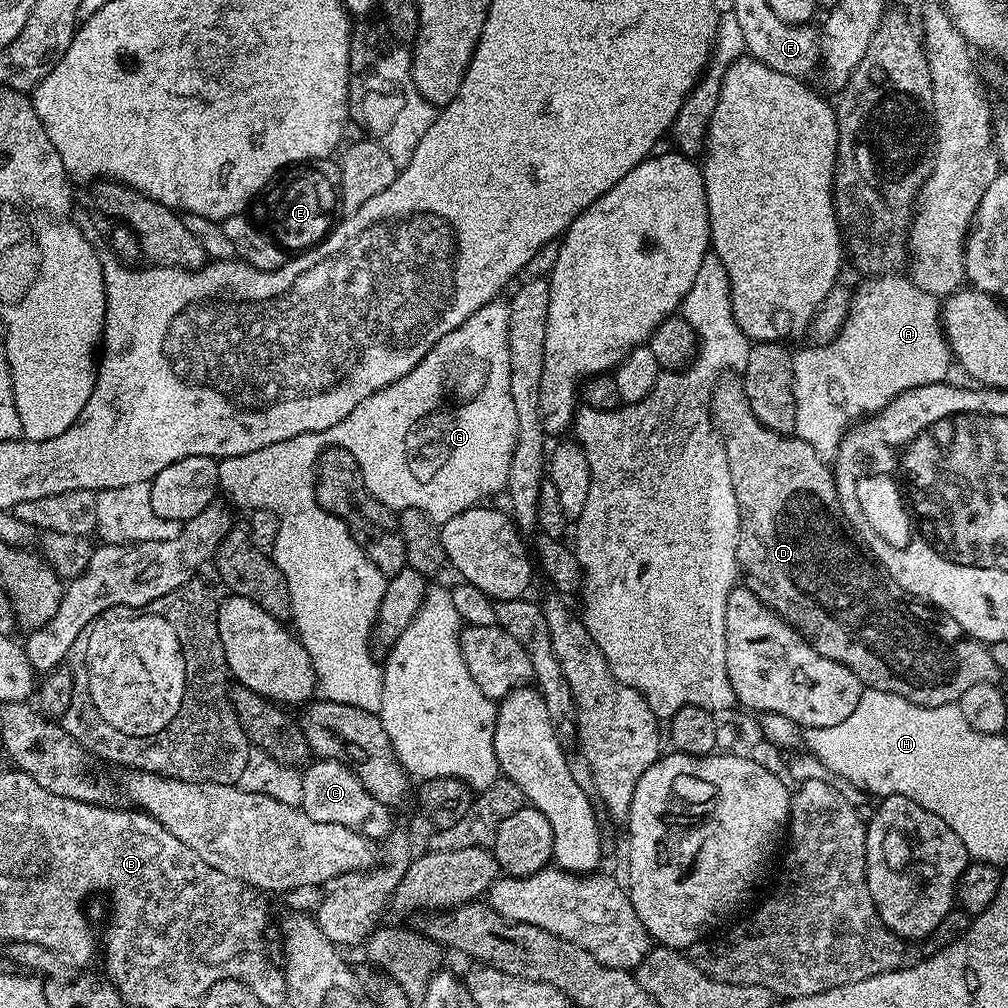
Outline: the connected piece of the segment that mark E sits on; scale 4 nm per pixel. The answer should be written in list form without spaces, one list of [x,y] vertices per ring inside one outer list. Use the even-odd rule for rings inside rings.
[[[325,158],[291,165],[268,185],[263,200],[272,239],[285,250],[307,250],[319,244],[332,231],[337,219],[336,208],[338,212],[341,203],[339,163]]]

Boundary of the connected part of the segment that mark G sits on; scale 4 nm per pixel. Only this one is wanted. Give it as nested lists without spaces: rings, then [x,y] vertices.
[[[504,298],[491,300],[486,306],[482,306],[482,310],[470,314],[470,318],[466,318],[466,322],[462,322],[462,326],[458,326],[458,330],[450,330],[450,334],[446,334],[446,338],[439,340],[428,351],[426,358],[422,358],[422,362],[418,362],[418,366],[414,366],[414,370],[410,370],[410,374],[398,378],[398,382],[394,382],[390,386],[370,394],[370,398],[358,402],[358,406],[354,406],[354,410],[350,410],[350,414],[346,414],[346,418],[342,418],[342,422],[338,422],[338,426],[330,426],[321,432],[298,434],[298,438],[286,438],[286,442],[274,442],[274,446],[262,446],[262,450],[254,450],[250,454],[242,454],[241,456],[226,456],[219,461],[216,469],[218,488],[223,495],[225,492],[233,500],[233,502],[231,501],[233,505],[244,503],[245,509],[248,510],[254,508],[270,510],[278,518],[280,529],[278,530],[278,538],[270,549],[270,555],[276,561],[280,573],[286,578],[290,620],[296,623],[294,632],[300,644],[312,655],[312,665],[316,671],[316,692],[319,699],[342,702],[342,706],[358,706],[358,710],[379,713],[382,706],[382,686],[384,685],[384,669],[381,661],[379,659],[376,661],[372,657],[372,652],[374,653],[372,630],[376,626],[376,615],[380,609],[382,580],[379,575],[374,574],[372,563],[369,560],[363,558],[340,560],[340,544],[336,541],[338,521],[335,516],[331,516],[329,512],[322,510],[322,506],[316,497],[316,466],[320,462],[321,454],[328,448],[344,448],[350,454],[354,454],[354,458],[364,475],[368,492],[374,499],[393,510],[405,508],[422,510],[439,525],[446,523],[448,519],[454,518],[455,515],[462,514],[468,508],[475,508],[484,500],[482,499],[483,496],[492,496],[495,492],[503,493],[508,487],[510,458],[514,454],[514,444],[518,434],[518,418],[514,414],[514,402],[510,398],[509,326],[508,300]]]

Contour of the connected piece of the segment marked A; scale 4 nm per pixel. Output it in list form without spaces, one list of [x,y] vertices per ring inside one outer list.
[[[904,274],[868,278],[863,282],[865,284],[860,289],[858,287],[855,289],[848,317],[843,326],[840,327],[840,333],[837,334],[836,339],[832,340],[829,344],[808,346],[812,348],[804,348],[800,353],[797,351],[792,357],[792,365],[794,366],[794,402],[796,403],[795,435],[806,442],[810,442],[810,446],[814,446],[814,450],[818,450],[818,454],[825,458],[835,457],[839,453],[844,433],[853,424],[882,411],[895,396],[902,394],[906,390],[914,390],[918,386],[926,386],[927,384],[945,383],[949,379],[948,371],[951,370],[952,364],[954,368],[952,349],[949,348],[948,340],[944,336],[942,304],[937,296],[919,288],[915,282]]]

